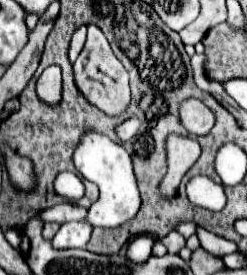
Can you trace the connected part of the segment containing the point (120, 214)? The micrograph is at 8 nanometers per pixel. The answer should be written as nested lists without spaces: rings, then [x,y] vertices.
[[[87,128],[73,152],[73,164],[85,180],[97,184],[101,190],[97,202],[89,206],[85,216],[85,220],[93,228],[119,228],[121,224],[125,224],[137,214],[141,200],[139,200],[139,190],[133,174],[133,162],[129,152],[121,144],[113,142],[109,136],[97,130]]]

